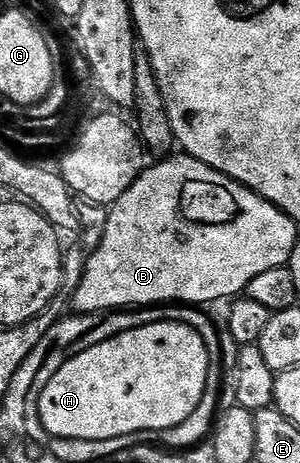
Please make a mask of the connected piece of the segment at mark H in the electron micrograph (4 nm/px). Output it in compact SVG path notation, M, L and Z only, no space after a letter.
M181 321L149 322L145 326L128 330L119 336L108 338L94 346L78 349L76 353L66 360L63 368L59 368L59 372L55 372L55 376L51 376L51 384L47 384L43 388L39 412L41 413L41 419L45 425L46 432L53 438L74 438L75 440L98 442L99 440L122 438L128 434L147 432L148 430L170 430L179 424L183 424L187 419L194 417L194 415L200 411L197 409L200 408L201 401L205 398L205 389L208 388L209 381L211 381L211 375L209 373L209 353L207 352L207 344L203 344L203 336L199 336L199 332L195 332L189 326L184 326Z

